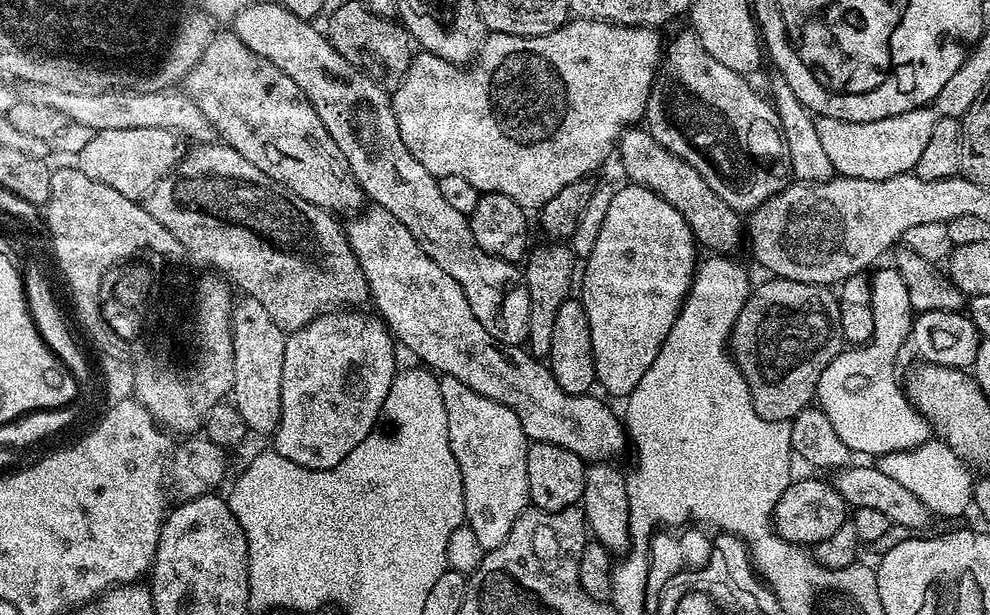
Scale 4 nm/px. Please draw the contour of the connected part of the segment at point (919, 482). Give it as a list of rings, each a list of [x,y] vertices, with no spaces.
[[[930,438],[916,448],[902,448],[879,457],[878,467],[890,474],[890,478],[898,478],[906,490],[918,494],[918,498],[922,498],[922,502],[932,511],[933,517],[960,516],[967,508],[973,507],[974,476],[968,473],[969,465],[939,438]]]

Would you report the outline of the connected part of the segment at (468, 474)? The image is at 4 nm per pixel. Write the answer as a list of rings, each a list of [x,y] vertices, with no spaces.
[[[441,375],[440,389],[446,406],[450,450],[454,450],[462,474],[466,526],[474,530],[478,546],[486,550],[497,548],[506,542],[506,534],[530,504],[526,474],[530,441],[510,406],[470,390],[453,376]]]

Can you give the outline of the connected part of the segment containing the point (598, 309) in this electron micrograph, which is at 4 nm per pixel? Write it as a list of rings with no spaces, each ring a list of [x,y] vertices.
[[[631,182],[625,183],[625,185],[625,188],[622,186],[616,188],[614,198],[610,202],[610,211],[607,212],[606,219],[602,222],[602,231],[598,234],[598,242],[594,242],[594,250],[590,250],[590,254],[586,258],[585,264],[588,265],[585,268],[583,265],[582,279],[578,284],[578,299],[586,310],[586,318],[590,318],[590,342],[592,343],[592,353],[596,359],[596,378],[599,387],[604,387],[610,395],[620,396],[620,398],[627,398],[634,390],[634,386],[638,386],[638,382],[642,382],[642,374],[646,374],[646,370],[650,370],[650,362],[654,362],[662,342],[666,342],[666,334],[670,334],[670,326],[674,326],[674,322],[678,318],[680,308],[688,296],[693,275],[698,267],[698,255],[696,256],[698,245],[692,236],[686,218],[682,218],[682,214],[678,214],[678,210],[674,210],[674,206],[670,206],[670,202],[666,202],[666,198],[654,194],[654,190]]]

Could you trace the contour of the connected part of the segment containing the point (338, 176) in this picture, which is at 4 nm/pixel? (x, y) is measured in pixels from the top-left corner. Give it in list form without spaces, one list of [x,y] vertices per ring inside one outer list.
[[[217,31],[213,35],[202,58],[188,71],[187,84],[187,95],[192,97],[198,110],[206,114],[206,118],[216,128],[217,137],[238,150],[242,158],[246,158],[246,162],[254,162],[254,166],[258,166],[262,174],[274,178],[274,182],[298,194],[300,200],[323,208],[325,212],[348,218],[365,207],[364,191],[354,178],[342,150],[338,150],[338,142],[334,142],[334,138],[330,138],[330,130],[322,126],[322,118],[318,118],[318,110],[314,110],[302,86],[298,86],[298,82],[294,82],[290,74],[274,66],[274,62],[254,54],[254,50],[245,46],[235,32]]]

